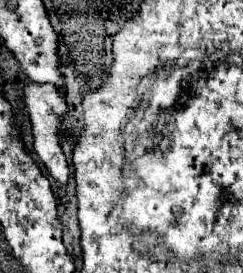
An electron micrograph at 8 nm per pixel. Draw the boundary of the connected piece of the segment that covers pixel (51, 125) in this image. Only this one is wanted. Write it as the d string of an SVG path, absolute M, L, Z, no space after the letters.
M27 81L27 85L25 85L25 105L27 105L27 111L31 115L31 123L33 123L35 153L45 163L45 167L53 175L53 179L57 179L61 185L65 185L67 179L69 179L69 163L67 163L67 157L61 149L59 127L61 127L61 117L67 113L67 101L59 95L59 91L53 83L37 85L33 81Z

